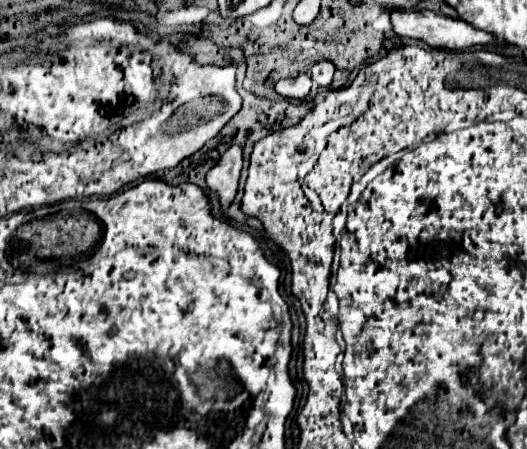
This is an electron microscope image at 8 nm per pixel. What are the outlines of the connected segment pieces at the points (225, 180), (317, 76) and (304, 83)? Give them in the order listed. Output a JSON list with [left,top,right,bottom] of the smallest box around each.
[[206,146,242,212],[310,62,334,88],[276,74,310,100]]

